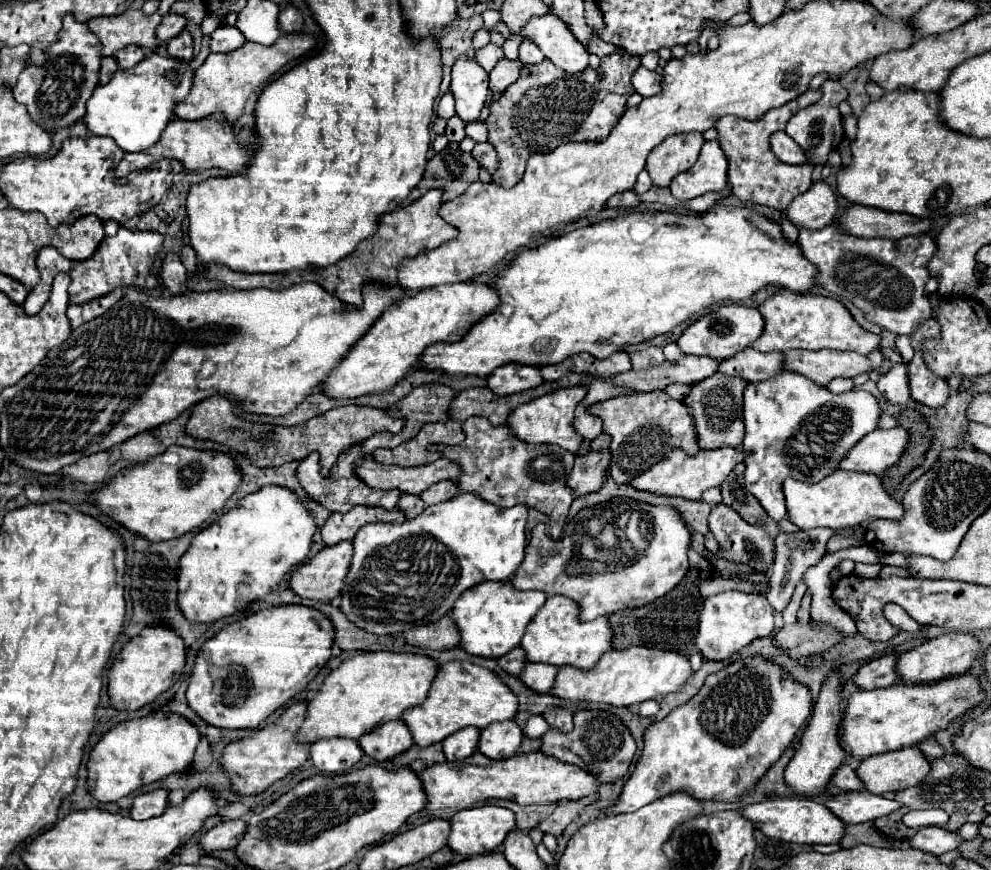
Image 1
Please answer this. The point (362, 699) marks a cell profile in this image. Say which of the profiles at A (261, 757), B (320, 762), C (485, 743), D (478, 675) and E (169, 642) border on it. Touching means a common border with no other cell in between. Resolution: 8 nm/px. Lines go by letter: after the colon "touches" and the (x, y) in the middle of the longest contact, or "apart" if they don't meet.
A: touches (300, 726)
B: touches (335, 737)
C: apart
D: touches (426, 694)
E: apart

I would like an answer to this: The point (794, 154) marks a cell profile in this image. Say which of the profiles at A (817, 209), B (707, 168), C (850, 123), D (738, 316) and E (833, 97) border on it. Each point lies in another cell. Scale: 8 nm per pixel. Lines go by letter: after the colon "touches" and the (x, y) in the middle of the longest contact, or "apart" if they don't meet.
A: apart
B: apart
C: apart
D: apart
E: touches (798, 145)

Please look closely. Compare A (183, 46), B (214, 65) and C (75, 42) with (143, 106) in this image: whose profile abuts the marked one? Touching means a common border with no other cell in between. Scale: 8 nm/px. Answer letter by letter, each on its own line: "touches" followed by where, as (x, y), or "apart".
A: touches (175, 57)
B: touches (185, 95)
C: touches (88, 100)

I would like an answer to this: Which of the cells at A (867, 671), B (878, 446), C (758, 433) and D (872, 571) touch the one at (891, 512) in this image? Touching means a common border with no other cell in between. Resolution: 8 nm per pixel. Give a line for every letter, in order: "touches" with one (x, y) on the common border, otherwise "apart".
A: apart
B: touches (859, 471)
C: touches (800, 481)
D: apart

